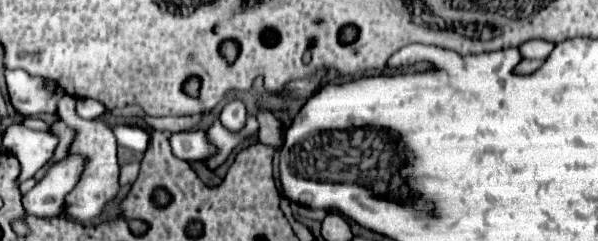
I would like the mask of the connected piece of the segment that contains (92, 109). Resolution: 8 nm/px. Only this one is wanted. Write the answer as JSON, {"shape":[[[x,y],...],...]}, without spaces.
{"shape":[[[77,98],[75,112],[77,112],[77,116],[81,116],[85,120],[95,120],[105,112],[105,106],[93,98]]]}

